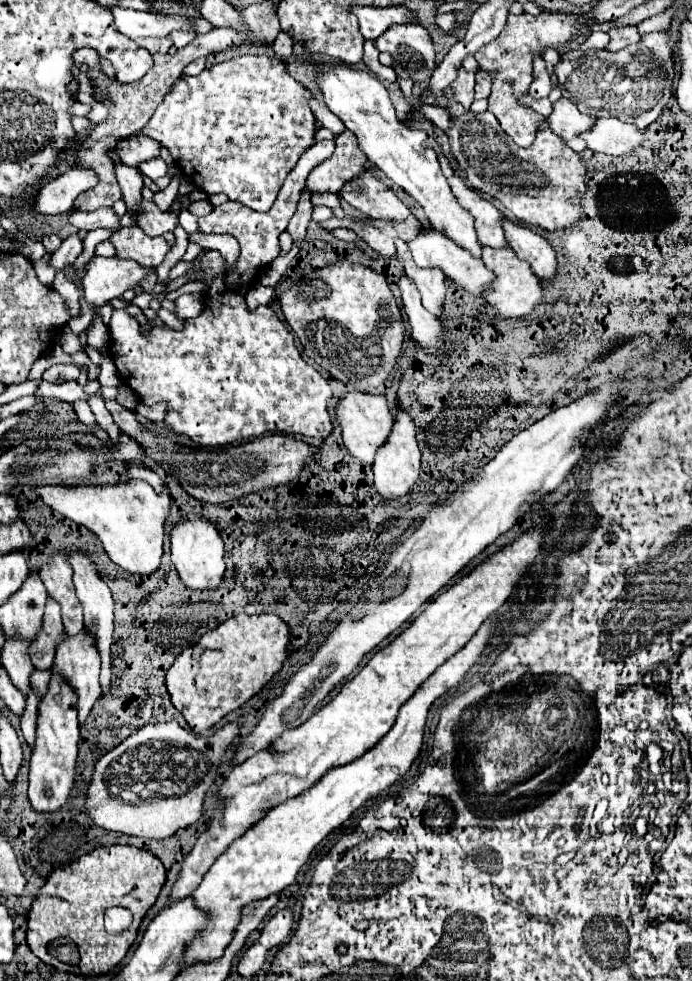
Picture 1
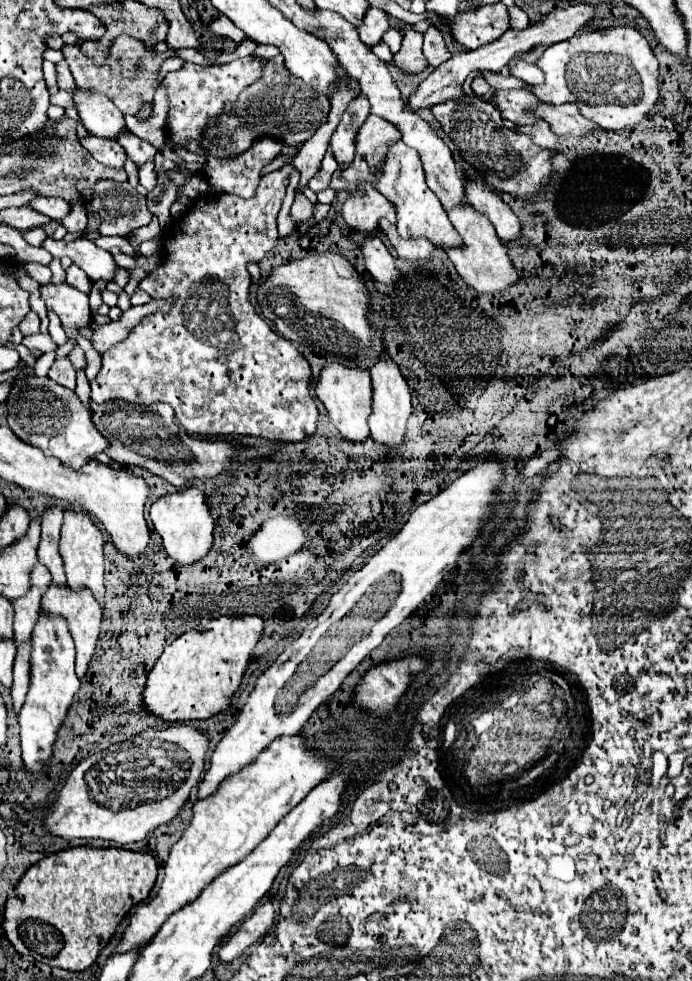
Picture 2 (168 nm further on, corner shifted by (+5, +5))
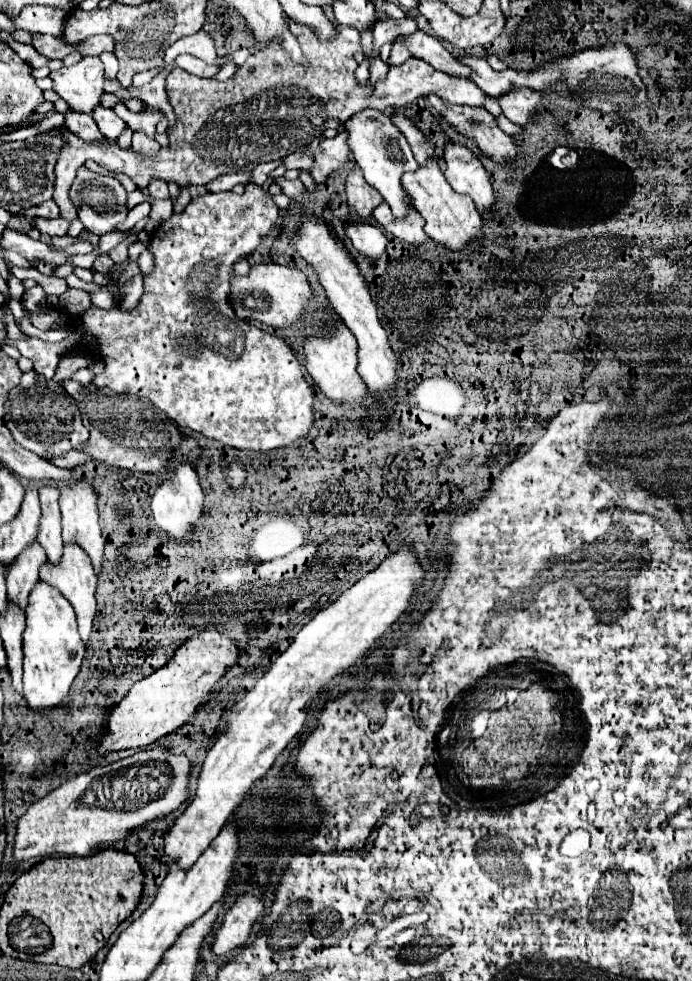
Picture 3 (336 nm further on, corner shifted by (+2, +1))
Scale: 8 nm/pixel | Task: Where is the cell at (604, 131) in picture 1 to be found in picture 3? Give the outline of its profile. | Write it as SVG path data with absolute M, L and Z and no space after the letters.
M512 87L504 95L500 95L500 107L504 115L520 127L524 127L536 115L540 103L542 97L528 87Z

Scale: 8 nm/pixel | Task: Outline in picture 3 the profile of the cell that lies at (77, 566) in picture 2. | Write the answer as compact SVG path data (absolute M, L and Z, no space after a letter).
M76 481L60 489L60 511L62 511L62 537L64 543L76 541L92 559L96 573L102 569L104 537L98 525L98 495L88 481Z

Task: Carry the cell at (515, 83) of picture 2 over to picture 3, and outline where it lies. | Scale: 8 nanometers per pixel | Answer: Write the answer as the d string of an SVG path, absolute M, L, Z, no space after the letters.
M416 31L416 33L410 33L410 35L404 35L404 45L406 49L410 51L412 57L416 59L422 59L426 63L430 63L434 69L440 69L448 75L456 75L456 77L468 77L470 69L460 65L450 51L446 51L442 47L442 43L432 37L432 35L426 35L424 31Z

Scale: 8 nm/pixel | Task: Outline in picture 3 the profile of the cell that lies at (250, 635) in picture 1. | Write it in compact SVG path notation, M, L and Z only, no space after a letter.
M202 631L194 637L190 637L174 653L174 657L168 661L168 665L158 669L150 677L144 677L142 681L134 683L132 689L128 691L128 695L118 705L114 705L110 709L108 725L106 725L106 731L104 731L102 741L100 741L100 757L104 757L110 751L122 751L122 749L132 749L132 747L142 749L142 747L158 741L160 737L176 731L178 727L182 727L190 717L194 717L194 713L200 707L202 699L206 699L210 695L210 691L214 689L214 683L224 675L224 669L230 667L236 661L236 657L238 657L238 647L228 639L226 633Z

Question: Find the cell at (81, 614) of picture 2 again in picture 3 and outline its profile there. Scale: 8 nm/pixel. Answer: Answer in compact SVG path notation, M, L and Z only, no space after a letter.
M66 543L64 553L62 553L58 563L46 561L40 567L40 579L48 581L50 585L56 585L56 589L60 589L60 593L70 601L70 605L74 607L76 617L78 617L80 635L84 641L88 641L90 631L92 631L92 619L96 615L96 599L94 599L96 573L94 573L94 567L90 563L90 557L84 553L84 549L80 549L80 545L76 545L76 543Z

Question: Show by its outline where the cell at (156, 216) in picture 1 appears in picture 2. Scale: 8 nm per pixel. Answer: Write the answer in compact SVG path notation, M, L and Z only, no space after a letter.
M99 181L97 197L89 205L87 211L97 211L103 217L99 227L101 235L127 235L133 229L149 225L151 211L147 209L147 199L129 183L113 183Z

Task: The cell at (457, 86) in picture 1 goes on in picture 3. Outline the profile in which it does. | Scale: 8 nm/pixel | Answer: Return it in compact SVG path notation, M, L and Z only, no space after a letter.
M338 133L332 139L322 139L318 149L312 153L314 167L310 169L310 175L316 183L324 183L330 173L334 173L338 167L342 167L348 161L350 149L348 149L348 133Z

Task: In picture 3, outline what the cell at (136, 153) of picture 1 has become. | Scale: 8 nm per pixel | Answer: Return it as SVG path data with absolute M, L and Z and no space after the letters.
M86 57L72 67L50 71L52 89L76 111L92 115L104 93L104 65L98 57Z

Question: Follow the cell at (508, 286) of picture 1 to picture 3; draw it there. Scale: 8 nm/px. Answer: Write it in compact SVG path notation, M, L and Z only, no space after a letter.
M428 159L416 171L404 173L402 175L402 185L404 185L406 193L412 197L416 211L426 221L426 225L424 225L426 235L432 237L434 241L442 243L444 247L448 247L452 251L458 251L460 247L468 245L470 239L482 235L482 217L476 211L472 199L464 197L464 195L460 195L460 193L456 193L452 189L452 185L446 181L446 177L440 171L440 167L438 167L436 161Z

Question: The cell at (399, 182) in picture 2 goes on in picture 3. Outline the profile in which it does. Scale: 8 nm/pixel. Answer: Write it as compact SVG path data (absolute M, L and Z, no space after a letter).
M362 109L358 113L354 113L346 123L344 123L346 131L348 131L348 147L354 155L354 161L358 163L358 167L364 173L364 179L376 187L380 191L380 195L384 197L384 201L390 205L392 213L396 217L404 217L406 213L406 205L404 205L404 197L406 191L402 187L402 173L406 171L414 171L418 167L412 149L406 141L406 137L400 133L400 129L392 123L390 115L384 111L376 111L376 109Z

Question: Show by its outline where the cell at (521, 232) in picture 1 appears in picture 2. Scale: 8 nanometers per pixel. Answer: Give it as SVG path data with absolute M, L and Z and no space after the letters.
M467 179L465 185L467 203L471 203L477 213L485 215L491 221L499 239L517 241L521 237L521 223L517 215L503 203L503 199L493 193L493 189L487 189L487 185L481 181Z

